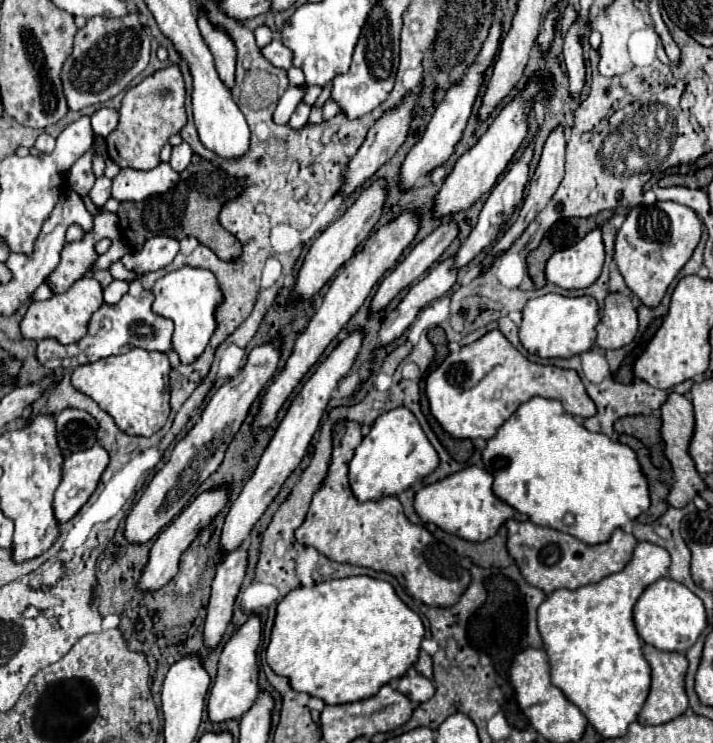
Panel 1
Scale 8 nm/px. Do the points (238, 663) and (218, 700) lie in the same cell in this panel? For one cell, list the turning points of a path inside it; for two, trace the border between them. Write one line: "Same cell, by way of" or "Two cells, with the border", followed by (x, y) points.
Same cell, by way of (234, 683)

